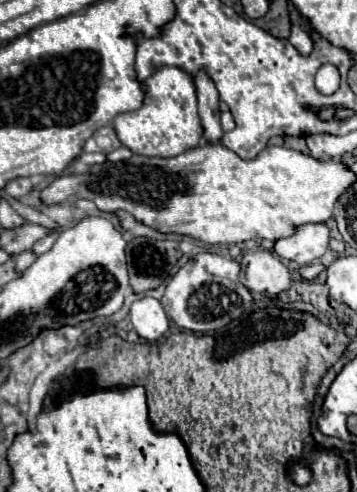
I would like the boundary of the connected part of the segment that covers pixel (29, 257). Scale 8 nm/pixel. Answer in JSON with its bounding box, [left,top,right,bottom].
[16,251,36,273]

